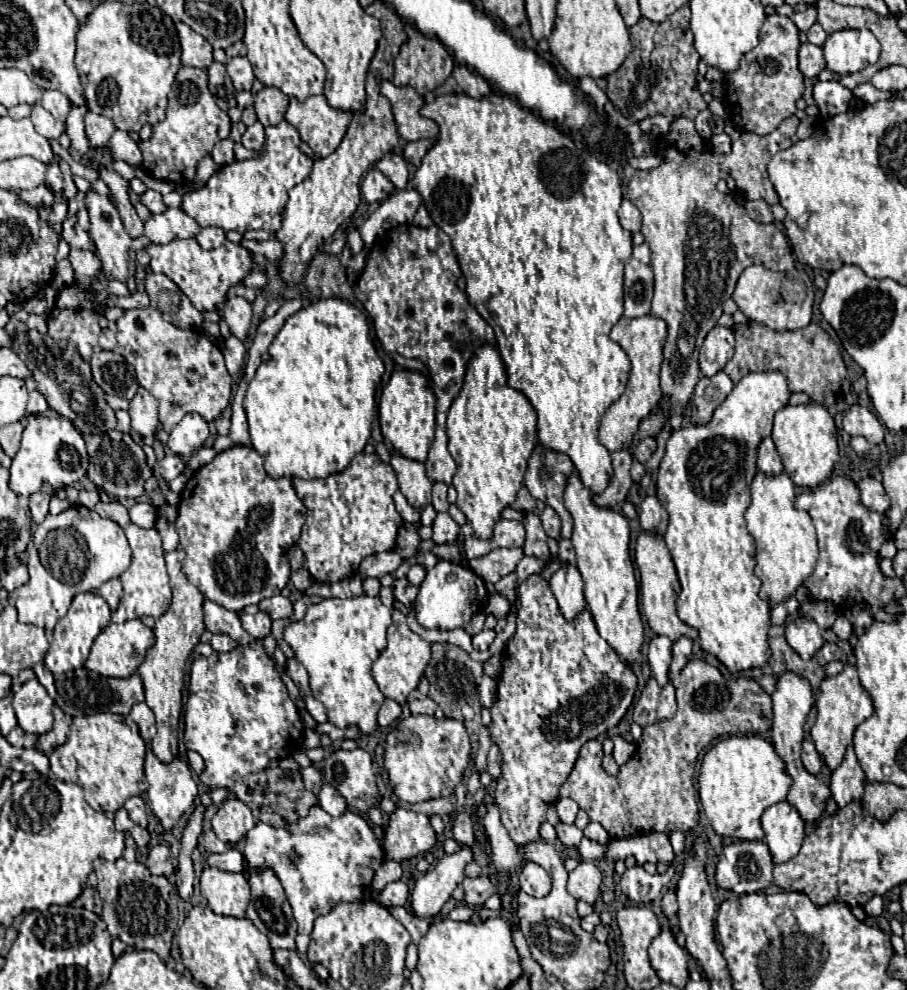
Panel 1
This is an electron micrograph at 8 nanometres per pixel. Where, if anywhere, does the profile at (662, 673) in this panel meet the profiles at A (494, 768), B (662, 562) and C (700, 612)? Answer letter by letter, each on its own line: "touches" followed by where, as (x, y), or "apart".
A: apart
B: touches (666, 637)
C: apart

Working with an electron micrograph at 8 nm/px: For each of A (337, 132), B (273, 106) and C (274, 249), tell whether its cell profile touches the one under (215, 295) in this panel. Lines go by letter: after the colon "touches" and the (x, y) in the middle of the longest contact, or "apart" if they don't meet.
A: apart
B: apart
C: touches (248, 249)

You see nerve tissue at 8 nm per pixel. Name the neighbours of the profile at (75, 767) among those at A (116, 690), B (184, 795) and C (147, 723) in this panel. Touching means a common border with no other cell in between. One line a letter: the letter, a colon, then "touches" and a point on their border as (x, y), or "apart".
A: touches (101, 712)
B: touches (144, 772)
C: touches (138, 729)

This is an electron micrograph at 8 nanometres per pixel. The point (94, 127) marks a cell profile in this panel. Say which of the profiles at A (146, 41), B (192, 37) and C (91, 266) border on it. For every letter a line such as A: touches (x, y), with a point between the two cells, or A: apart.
A: touches (105, 116)
B: apart
C: apart

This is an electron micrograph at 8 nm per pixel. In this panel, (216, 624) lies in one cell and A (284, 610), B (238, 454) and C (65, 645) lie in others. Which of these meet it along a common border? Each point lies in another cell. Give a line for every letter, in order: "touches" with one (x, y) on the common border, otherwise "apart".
A: apart
B: touches (222, 605)
C: apart

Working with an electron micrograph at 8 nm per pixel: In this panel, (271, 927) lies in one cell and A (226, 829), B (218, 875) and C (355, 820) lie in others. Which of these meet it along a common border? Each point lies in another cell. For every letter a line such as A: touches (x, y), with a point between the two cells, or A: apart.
A: apart
B: touches (249, 892)
C: touches (283, 890)

